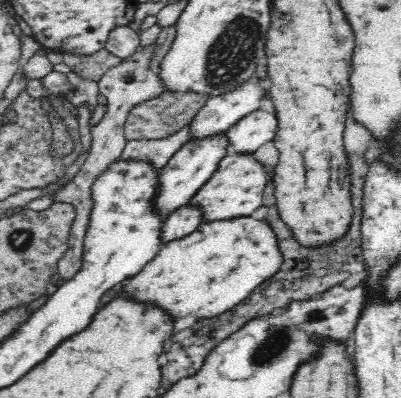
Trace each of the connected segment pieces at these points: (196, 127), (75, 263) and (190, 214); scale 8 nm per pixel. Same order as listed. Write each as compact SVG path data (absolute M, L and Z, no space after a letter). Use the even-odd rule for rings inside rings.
M255 77L234 92L209 98L187 124L188 139L185 143L225 133L241 118L258 110L263 96L268 97L267 83L262 85Z
M153 46L145 51L139 48L136 54L124 58L122 64L110 68L106 74L100 78L97 85L99 93L107 100L105 113L103 117L91 126L92 142L91 149L87 154L84 164L80 166L80 170L76 172L74 177L70 179L61 189L58 189L50 198L53 203L70 203L76 207L76 220L71 229L70 234L70 250L62 255L58 260L57 272L60 272L60 280L72 280L84 266L84 242L88 228L90 228L90 216L94 210L94 197L92 197L92 186L96 184L96 180L106 171L110 171L111 167L120 159L120 154L126 146L125 124L128 114L134 106L152 100L156 95L162 94L161 80L156 72L148 70L148 61L153 51Z
M180 206L162 223L160 240L162 244L180 240L194 232L202 222L201 214L195 208Z

